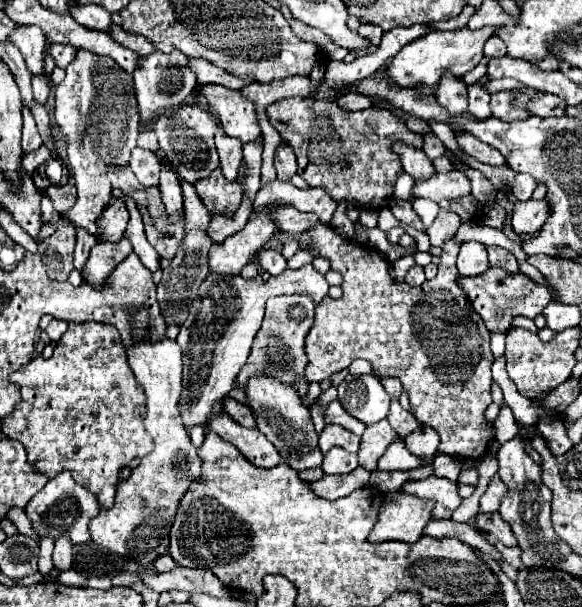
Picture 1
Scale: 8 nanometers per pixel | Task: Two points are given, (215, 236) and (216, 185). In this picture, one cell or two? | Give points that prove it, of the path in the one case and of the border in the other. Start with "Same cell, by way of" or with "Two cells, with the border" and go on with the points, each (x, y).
Two cells, with the border (211, 217), (214, 217), (215, 215), (224, 215), (227, 217), (232, 217), (239, 209), (239, 206), (243, 198), (243, 192)

